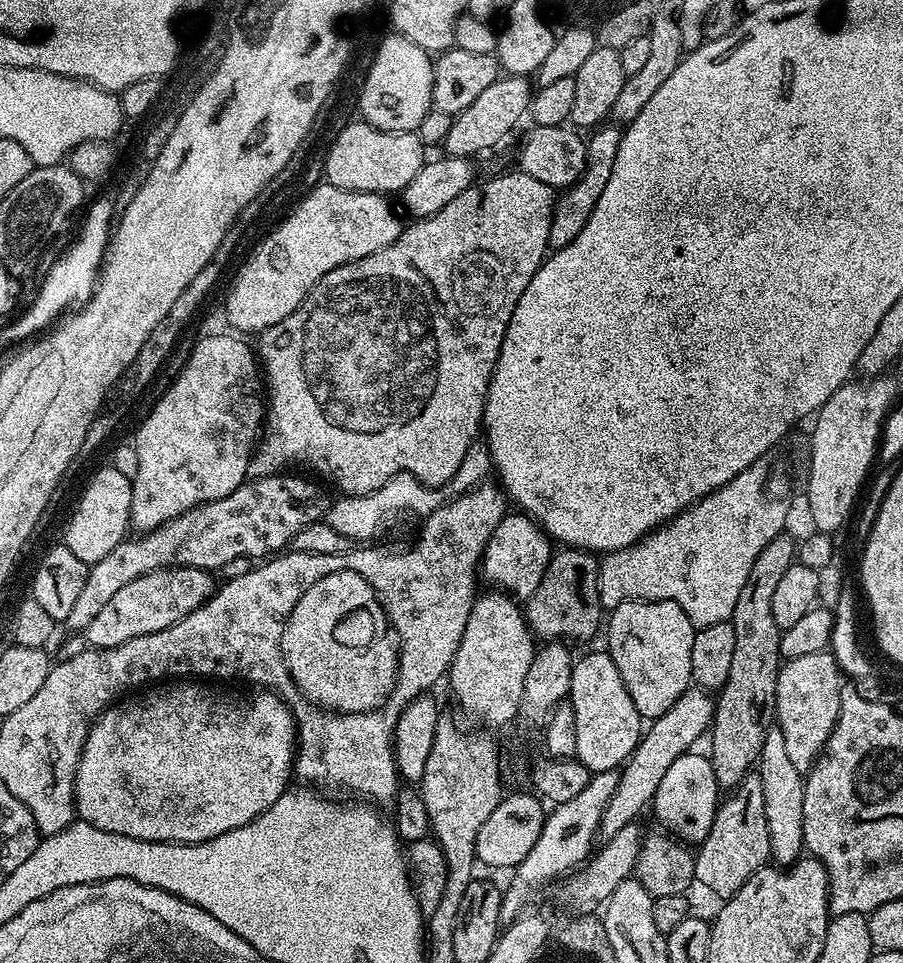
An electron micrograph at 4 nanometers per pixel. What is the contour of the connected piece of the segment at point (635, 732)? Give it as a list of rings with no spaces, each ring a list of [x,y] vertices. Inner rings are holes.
[[[607,651],[588,652],[573,663],[570,699],[574,706],[575,759],[587,766],[592,774],[619,769],[640,741],[642,717],[618,674],[618,666],[614,666]]]

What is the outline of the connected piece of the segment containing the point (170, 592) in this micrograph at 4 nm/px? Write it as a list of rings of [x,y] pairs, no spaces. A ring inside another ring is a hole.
[[[173,566],[159,568],[134,578],[134,582],[126,582],[126,586],[122,586],[122,590],[118,590],[106,606],[102,606],[102,611],[96,615],[94,622],[90,622],[90,626],[84,628],[82,635],[69,635],[69,640],[60,648],[59,659],[69,660],[82,654],[86,644],[89,648],[122,646],[122,642],[130,642],[130,638],[142,638],[142,634],[154,634],[174,626],[174,622],[182,622],[186,614],[202,607],[216,591],[218,584],[212,581],[212,576],[207,568]]]

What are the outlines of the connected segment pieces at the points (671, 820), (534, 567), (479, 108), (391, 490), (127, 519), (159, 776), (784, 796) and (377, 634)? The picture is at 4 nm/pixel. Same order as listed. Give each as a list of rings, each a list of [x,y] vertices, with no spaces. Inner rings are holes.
[[[690,750],[674,760],[659,783],[652,803],[652,811],[654,810],[657,818],[667,827],[665,829],[686,844],[700,844],[708,837],[720,802],[720,787],[711,759],[705,753],[702,755],[695,752]]]
[[[506,514],[496,521],[496,529],[492,531],[492,536],[485,546],[482,568],[484,572],[488,571],[490,579],[497,580],[506,587],[503,589],[513,597],[527,598],[534,594],[534,590],[538,590],[538,582],[542,582],[542,574],[546,574],[546,566],[552,561],[554,544],[533,517],[527,514],[519,515]]]
[[[504,74],[486,86],[486,90],[482,90],[482,94],[478,94],[478,98],[466,106],[466,110],[454,117],[442,145],[443,151],[449,156],[476,158],[479,152],[494,147],[503,136],[510,135],[512,127],[528,116],[528,107],[532,105],[534,88],[528,82],[528,76]]]
[[[399,472],[377,492],[372,492],[368,496],[337,495],[337,500],[327,505],[326,523],[338,530],[338,534],[346,534],[346,538],[354,542],[372,542],[383,528],[390,527],[399,516],[404,516],[407,512],[417,512],[420,518],[431,517],[442,503],[440,492],[439,487],[421,484],[420,479],[409,472]]]
[[[114,466],[100,468],[92,476],[92,481],[84,488],[68,525],[64,528],[63,547],[69,548],[89,566],[102,562],[114,546],[118,546],[129,535],[132,522],[132,482]]]
[[[172,682],[172,683],[169,683],[169,684],[168,684],[168,685],[167,685],[167,686],[160,686],[160,687],[157,687],[157,688],[156,688],[156,689],[155,689],[155,690],[152,690],[152,691],[156,691],[156,690],[157,690],[157,692],[152,692],[152,693],[150,693],[150,694],[149,694],[149,696],[144,696],[144,697],[142,697],[142,698],[141,698],[141,700],[132,700],[132,701],[130,701],[130,702],[129,702],[129,704],[124,704],[124,703],[125,703],[125,702],[120,702],[120,703],[117,703],[117,704],[116,704],[116,705],[115,705],[115,706],[109,706],[109,707],[107,707],[107,708],[105,708],[105,709],[104,709],[104,713],[102,713],[102,715],[101,715],[101,716],[100,716],[100,717],[98,717],[98,719],[97,719],[97,720],[93,720],[93,722],[92,722],[92,728],[91,728],[91,730],[90,730],[90,731],[88,731],[88,737],[87,737],[87,738],[86,738],[86,742],[85,742],[85,743],[84,743],[84,749],[83,749],[83,750],[82,750],[82,754],[81,754],[81,755],[80,755],[80,761],[79,761],[79,762],[78,762],[78,766],[77,766],[77,767],[76,767],[76,783],[75,783],[75,785],[74,785],[74,799],[75,799],[75,801],[76,801],[76,816],[77,816],[77,817],[79,817],[79,819],[80,819],[80,820],[81,820],[81,821],[83,821],[83,823],[85,823],[85,824],[89,824],[89,825],[90,825],[90,826],[94,826],[94,827],[95,827],[95,828],[97,828],[97,829],[98,829],[98,830],[106,830],[106,831],[107,831],[107,832],[109,832],[109,833],[110,833],[110,834],[122,834],[122,835],[123,835],[123,836],[129,836],[129,837],[130,837],[130,838],[138,838],[138,839],[139,839],[139,840],[149,840],[149,841],[150,841],[150,842],[158,842],[158,843],[159,843],[159,844],[201,844],[201,843],[202,843],[202,842],[206,842],[206,841],[207,841],[207,840],[209,840],[209,839],[210,839],[210,838],[218,838],[218,834],[226,834],[226,833],[227,833],[227,832],[229,832],[229,831],[230,831],[230,830],[234,830],[234,829],[235,829],[235,828],[237,828],[237,827],[238,827],[238,826],[246,826],[246,825],[247,825],[247,824],[251,824],[251,823],[252,823],[252,821],[253,821],[253,820],[255,820],[255,819],[256,819],[256,817],[257,817],[257,816],[260,816],[260,815],[262,815],[262,814],[263,814],[263,812],[265,812],[265,810],[267,810],[267,809],[268,809],[268,808],[269,808],[269,807],[270,807],[270,806],[274,806],[274,802],[278,802],[278,798],[279,798],[279,797],[280,797],[280,796],[281,796],[281,794],[282,794],[282,793],[283,793],[283,792],[285,792],[285,791],[286,791],[286,789],[287,789],[287,788],[288,788],[288,787],[289,787],[289,784],[288,784],[288,779],[290,779],[290,778],[291,778],[291,776],[292,776],[292,772],[293,772],[293,773],[294,773],[294,753],[295,753],[295,752],[296,752],[296,751],[297,751],[297,748],[298,748],[298,737],[297,737],[297,734],[296,734],[296,721],[295,721],[295,719],[294,719],[294,717],[293,717],[293,715],[292,715],[292,710],[291,710],[291,708],[289,708],[289,707],[288,707],[288,705],[287,705],[287,704],[285,704],[285,703],[284,703],[284,701],[283,701],[283,700],[281,700],[281,699],[280,699],[280,697],[279,697],[279,696],[277,696],[277,695],[276,695],[276,693],[275,693],[275,692],[273,692],[273,691],[271,691],[271,690],[260,690],[260,691],[257,691],[257,692],[260,692],[260,693],[258,693],[258,694],[257,694],[257,696],[256,696],[256,697],[254,697],[254,698],[253,698],[253,700],[252,700],[252,704],[243,704],[243,702],[242,702],[242,701],[240,701],[240,700],[235,700],[235,698],[234,698],[234,697],[232,697],[232,696],[227,696],[227,694],[226,694],[226,693],[224,693],[224,692],[215,692],[215,690],[214,690],[214,689],[212,689],[212,688],[203,688],[203,686],[202,686],[202,685],[200,685],[200,684],[203,684],[203,683],[200,683],[200,682]]]
[[[778,726],[769,727],[762,742],[758,761],[758,775],[762,778],[762,802],[766,802],[766,822],[770,830],[771,859],[780,866],[791,866],[801,859],[805,851],[804,819],[802,818],[802,798],[805,777],[790,762],[786,742]]]
[[[342,569],[336,573],[332,573],[322,580],[318,580],[312,584],[310,588],[300,596],[293,610],[285,617],[281,625],[286,634],[280,634],[280,650],[283,654],[284,665],[287,666],[288,672],[292,676],[292,680],[299,685],[301,692],[312,701],[326,707],[324,709],[335,712],[344,712],[346,716],[358,716],[375,711],[376,706],[384,704],[395,684],[396,672],[398,670],[398,652],[390,634],[390,625],[384,613],[384,607],[379,601],[372,586],[366,581],[360,573]],[[314,616],[340,616],[338,622],[354,622],[354,626],[360,626],[364,630],[360,630],[360,646],[356,648],[356,668],[354,670],[344,670],[344,672],[336,672],[336,670],[324,670],[324,668],[316,668],[308,662],[306,656],[306,630],[312,628],[310,622],[314,622]]]

